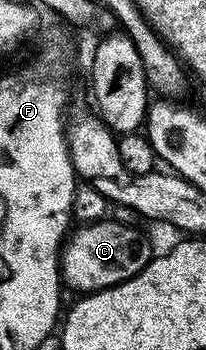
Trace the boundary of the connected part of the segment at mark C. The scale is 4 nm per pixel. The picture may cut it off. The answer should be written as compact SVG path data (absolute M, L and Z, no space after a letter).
M104 217L100 223L91 223L80 231L72 230L61 252L62 282L76 293L90 293L106 287L116 287L129 277L141 273L141 269L145 269L145 265L151 262L153 250L151 251L150 245L143 240L142 233L134 231L131 225L127 221L116 221L110 217Z

